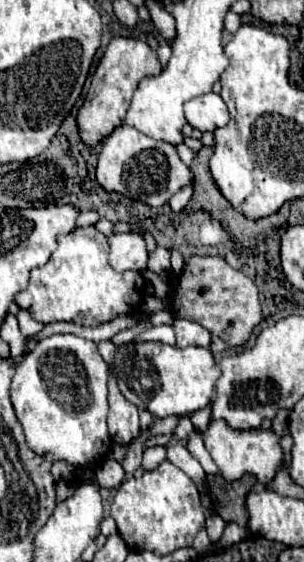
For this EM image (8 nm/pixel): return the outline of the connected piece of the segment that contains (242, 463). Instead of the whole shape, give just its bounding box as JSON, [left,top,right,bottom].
[203,419,283,487]

